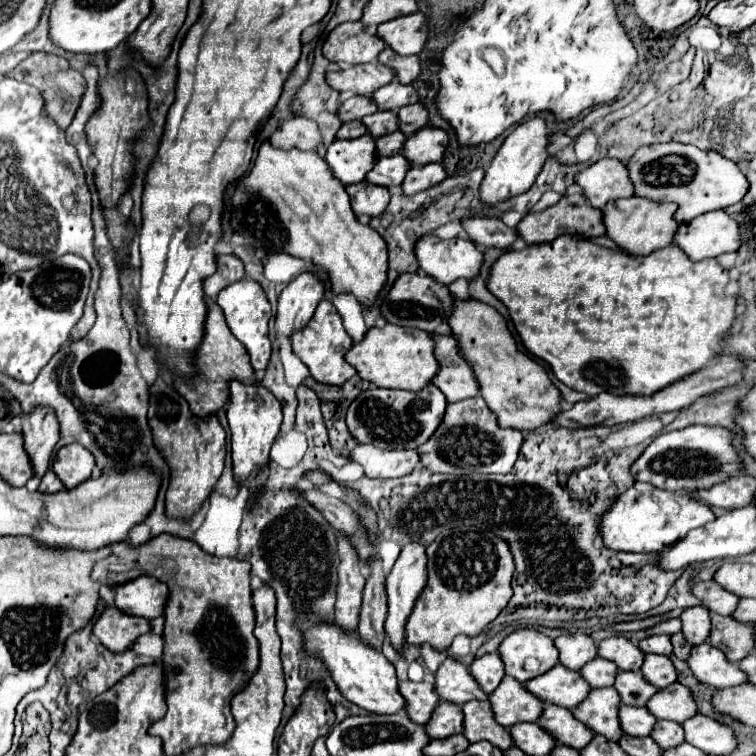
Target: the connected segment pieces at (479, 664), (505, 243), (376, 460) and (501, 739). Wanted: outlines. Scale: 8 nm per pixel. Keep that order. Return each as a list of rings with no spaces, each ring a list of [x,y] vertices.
[[[483,654],[481,658],[475,658],[475,662],[469,666],[469,672],[485,694],[491,694],[505,676],[503,662],[497,654]]]
[[[467,218],[463,220],[463,226],[469,238],[481,248],[495,246],[507,250],[519,238],[517,230],[505,226],[501,218]]]
[[[359,444],[351,460],[359,462],[369,478],[401,478],[419,466],[417,450],[381,450],[373,444]]]
[[[471,700],[463,704],[463,728],[465,728],[463,734],[469,742],[487,740],[495,744],[499,750],[511,748],[509,730],[501,728],[501,724],[495,724],[487,700]]]

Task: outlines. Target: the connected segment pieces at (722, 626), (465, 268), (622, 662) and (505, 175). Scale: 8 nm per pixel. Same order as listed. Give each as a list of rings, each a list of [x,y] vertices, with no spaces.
[[[711,614],[711,646],[719,648],[727,662],[737,664],[753,650],[751,626],[739,624],[733,616],[715,616]]]
[[[423,236],[423,240],[419,240],[419,244],[415,244],[415,254],[419,256],[421,270],[445,286],[449,286],[457,278],[467,278],[467,280],[475,278],[483,264],[483,250],[465,238],[437,240],[435,236]]]
[[[613,636],[597,644],[597,656],[611,660],[617,664],[619,670],[639,670],[643,664],[643,652],[639,652],[639,646],[623,636]]]
[[[531,118],[523,124],[519,124],[503,142],[503,146],[499,148],[499,152],[495,154],[495,158],[491,160],[489,168],[485,170],[485,178],[481,180],[481,200],[487,204],[497,204],[503,200],[509,200],[513,196],[519,196],[523,192],[527,192],[537,174],[541,172],[545,160],[547,160],[547,126],[541,118]]]

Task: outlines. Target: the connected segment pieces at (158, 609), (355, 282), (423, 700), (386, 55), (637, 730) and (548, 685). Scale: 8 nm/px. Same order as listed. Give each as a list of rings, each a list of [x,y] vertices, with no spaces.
[[[139,576],[113,588],[113,592],[115,604],[123,612],[131,612],[131,616],[143,616],[149,620],[163,616],[169,598],[167,584],[153,576]]]
[[[265,140],[251,172],[235,182],[231,196],[231,226],[249,240],[253,250],[285,252],[311,260],[329,274],[333,294],[353,294],[359,304],[371,306],[387,282],[387,244],[377,230],[357,220],[345,186],[331,176],[317,152],[281,150]]]
[[[399,682],[399,694],[405,698],[405,712],[415,724],[427,724],[431,712],[439,704],[439,696],[435,696],[433,690],[429,682]]]
[[[385,48],[383,54],[379,54],[379,62],[389,66],[401,84],[411,84],[421,72],[419,56],[399,56],[391,48]]]
[[[625,704],[619,706],[619,724],[629,736],[649,736],[655,722],[655,716],[651,716],[647,708],[631,708]]]
[[[561,664],[553,666],[549,672],[537,678],[531,678],[525,688],[541,702],[557,704],[569,710],[573,710],[583,698],[587,698],[587,692],[591,690],[589,684],[585,684],[583,676],[579,676],[579,672],[563,668]]]

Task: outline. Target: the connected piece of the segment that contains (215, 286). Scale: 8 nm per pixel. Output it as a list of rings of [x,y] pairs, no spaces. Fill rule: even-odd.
[[[217,254],[217,272],[203,280],[203,290],[211,300],[215,300],[215,296],[223,288],[231,286],[233,282],[241,280],[243,276],[245,276],[243,262],[237,256],[233,256],[233,254]]]

